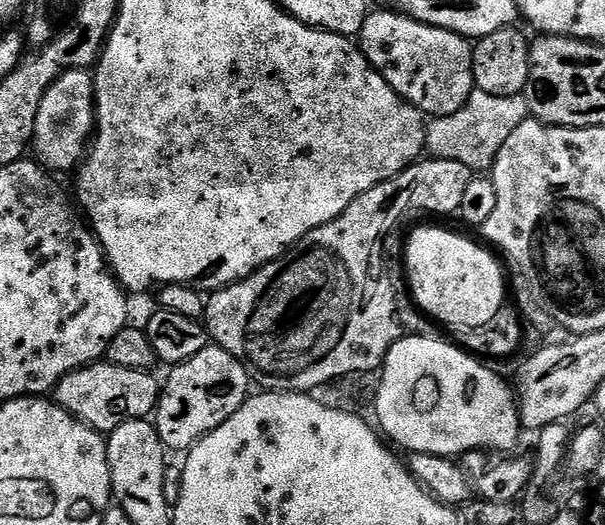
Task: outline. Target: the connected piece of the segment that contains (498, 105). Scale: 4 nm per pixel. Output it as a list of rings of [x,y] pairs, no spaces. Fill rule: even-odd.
[[[475,89],[457,112],[427,122],[425,150],[432,158],[457,160],[457,164],[465,164],[472,172],[487,172],[495,162],[497,152],[501,152],[501,144],[505,144],[509,135],[528,118],[526,97],[517,94],[489,96],[489,92]]]

